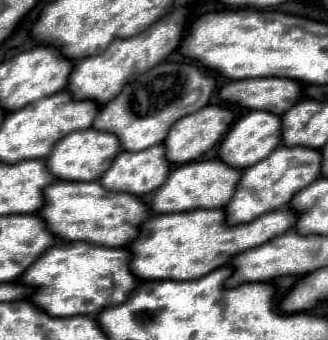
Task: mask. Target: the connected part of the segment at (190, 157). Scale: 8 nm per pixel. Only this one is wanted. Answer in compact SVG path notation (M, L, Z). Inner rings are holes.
M209 104L201 110L197 110L195 114L181 118L179 122L173 124L173 128L169 130L169 134L163 142L167 148L167 160L171 164L187 164L187 162L199 160L205 152L213 150L219 144L219 138L223 138L223 134L227 134L233 120L235 120L233 110L219 106L219 104Z

